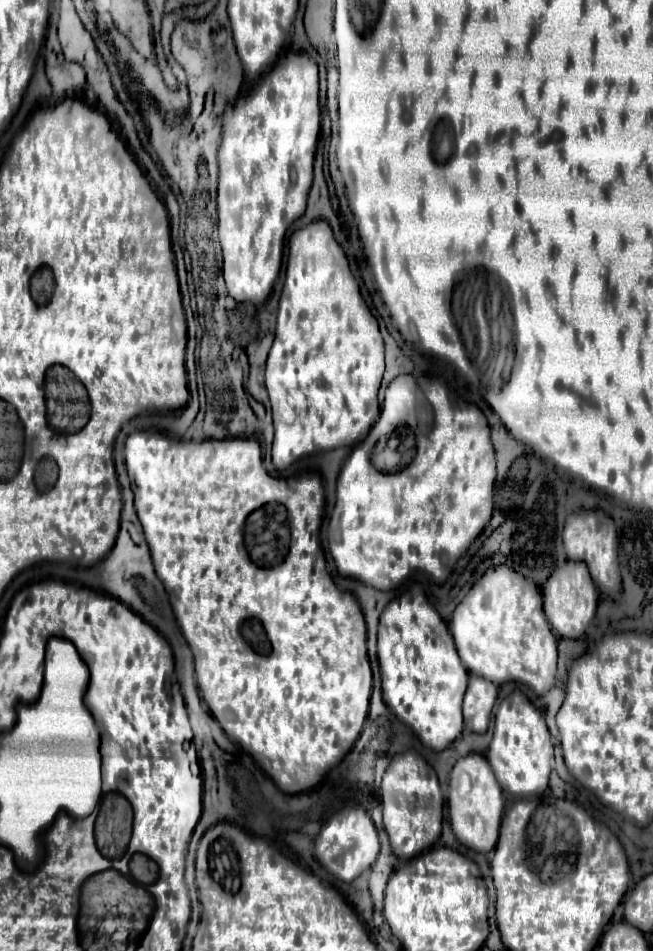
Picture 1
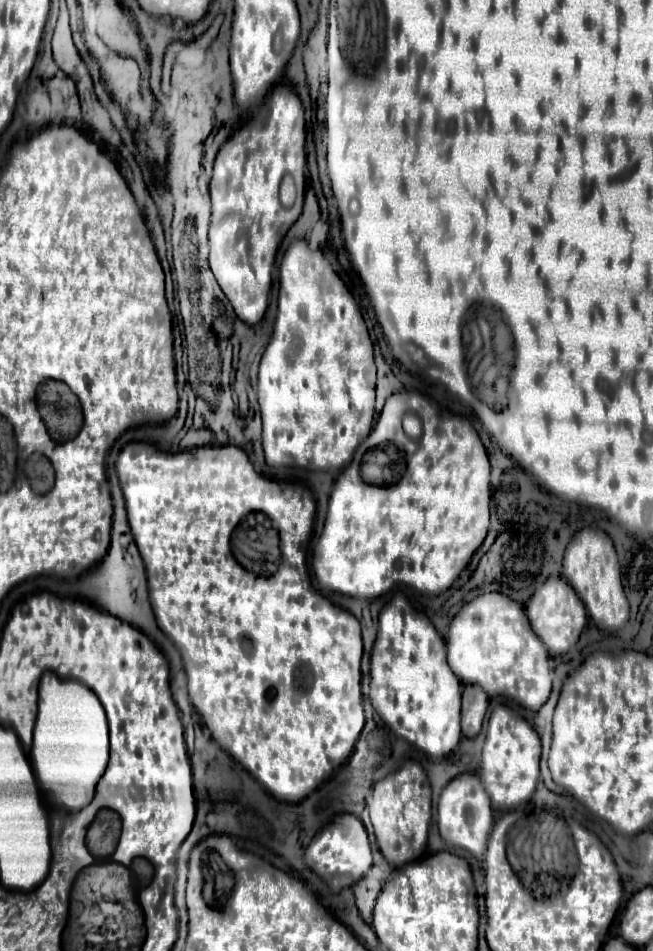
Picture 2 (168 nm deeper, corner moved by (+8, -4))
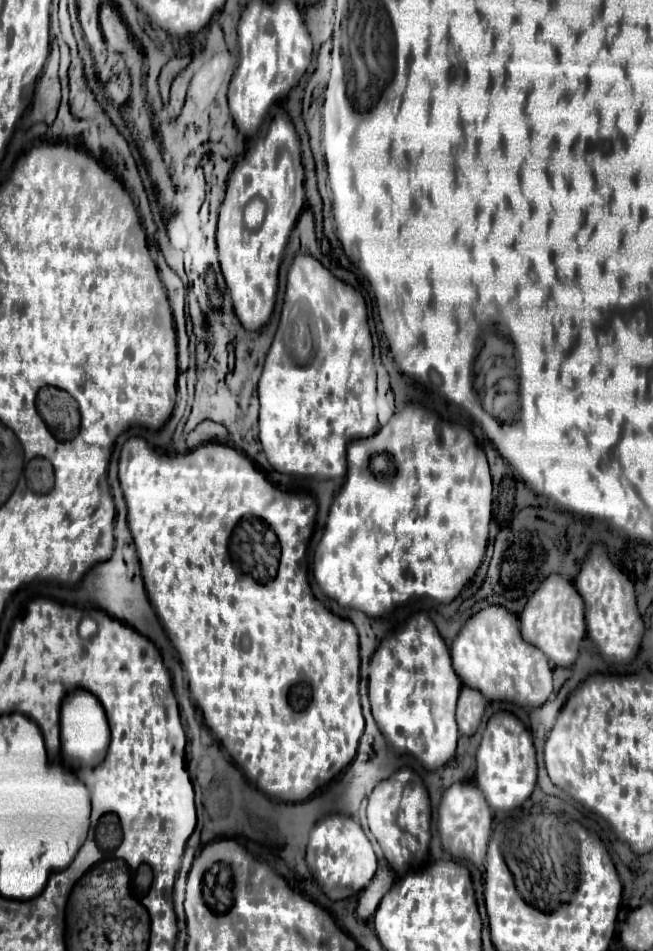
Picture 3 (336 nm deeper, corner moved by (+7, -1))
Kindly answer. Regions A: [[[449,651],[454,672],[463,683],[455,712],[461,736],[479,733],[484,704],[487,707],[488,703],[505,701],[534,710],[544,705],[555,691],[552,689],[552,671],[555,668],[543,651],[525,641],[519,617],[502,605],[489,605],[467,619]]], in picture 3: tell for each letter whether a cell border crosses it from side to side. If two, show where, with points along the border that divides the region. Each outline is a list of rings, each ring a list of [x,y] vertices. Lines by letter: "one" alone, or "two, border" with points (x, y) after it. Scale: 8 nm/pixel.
A: two, border (463, 686), (467, 685), (477, 689), (488, 702)

